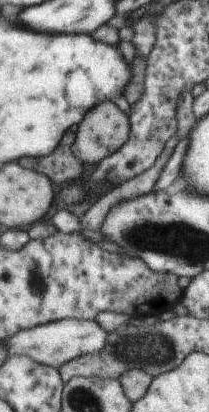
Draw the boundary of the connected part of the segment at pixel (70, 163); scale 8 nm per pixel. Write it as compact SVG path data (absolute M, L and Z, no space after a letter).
M69 129L51 155L40 158L23 157L18 162L28 170L46 175L55 185L63 187L76 182L83 173L83 161L71 151L75 138L75 129Z

